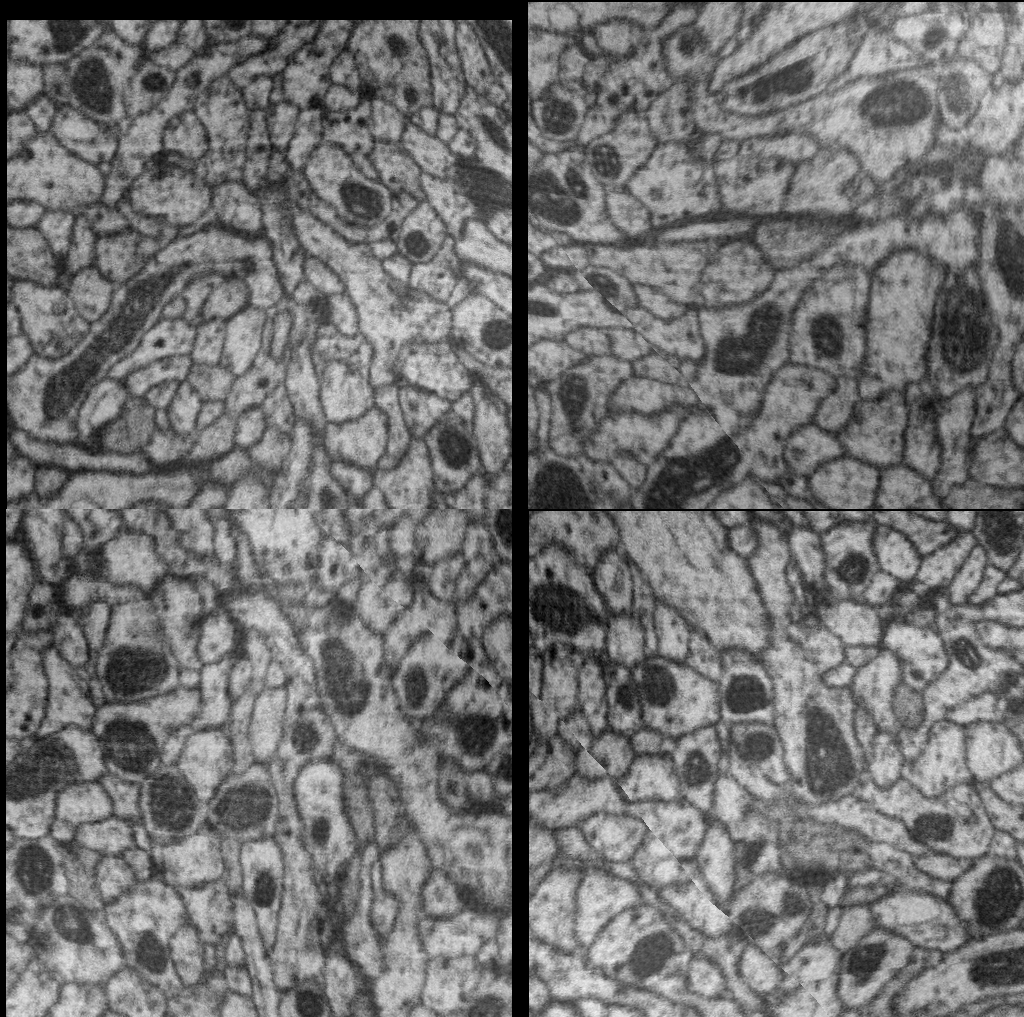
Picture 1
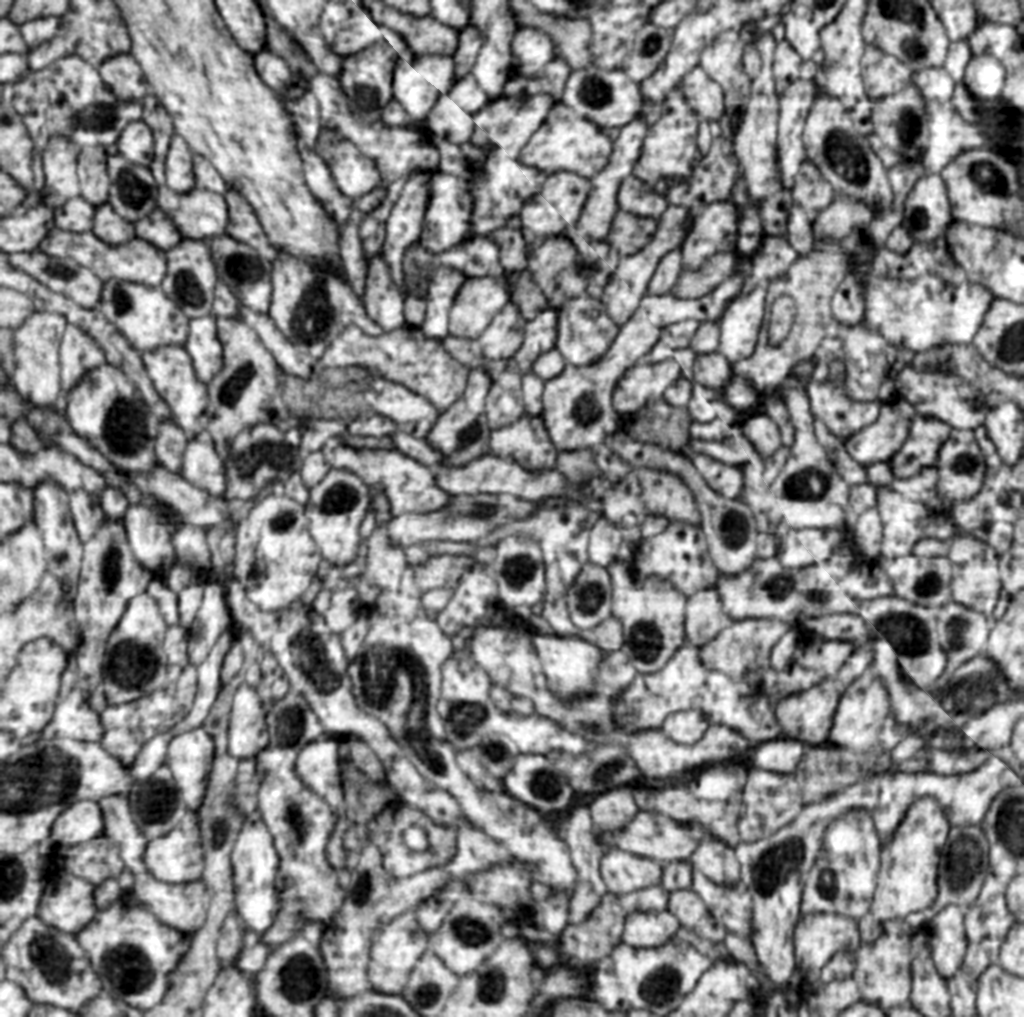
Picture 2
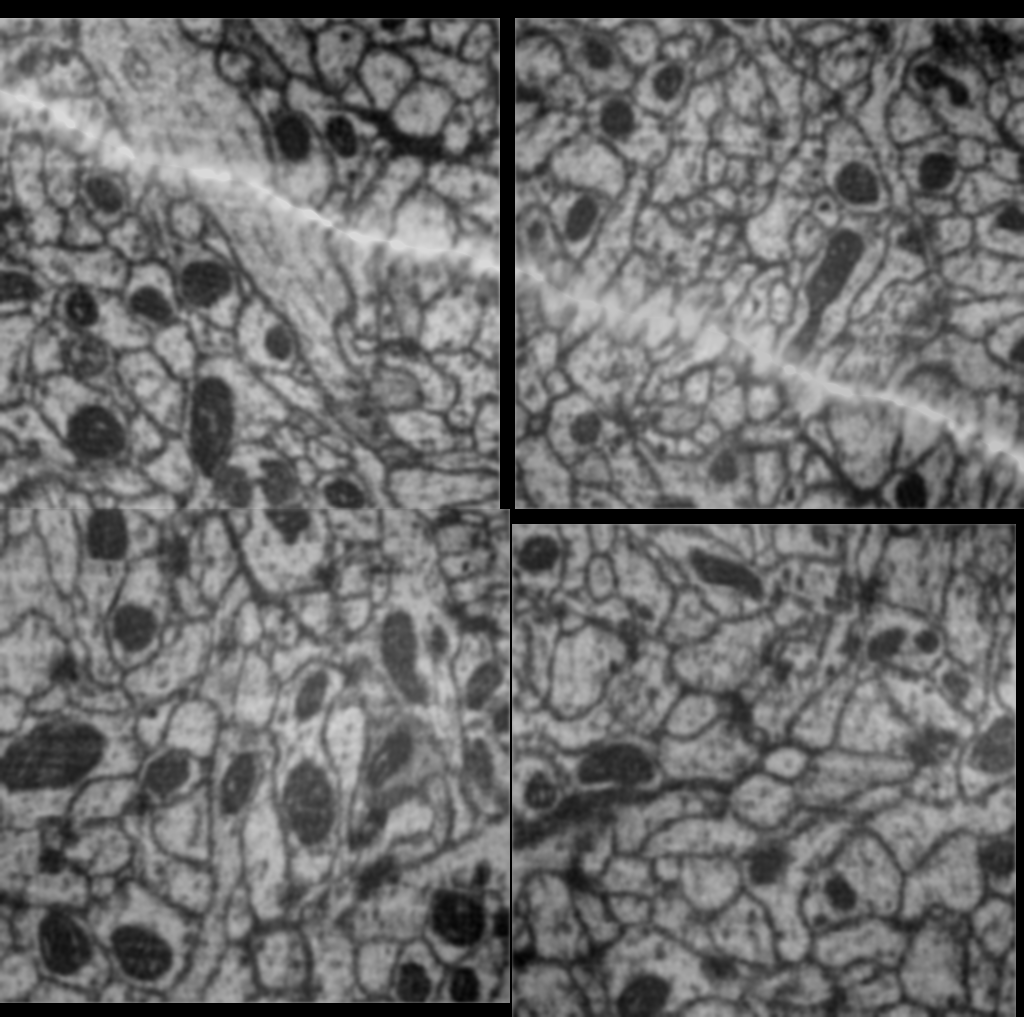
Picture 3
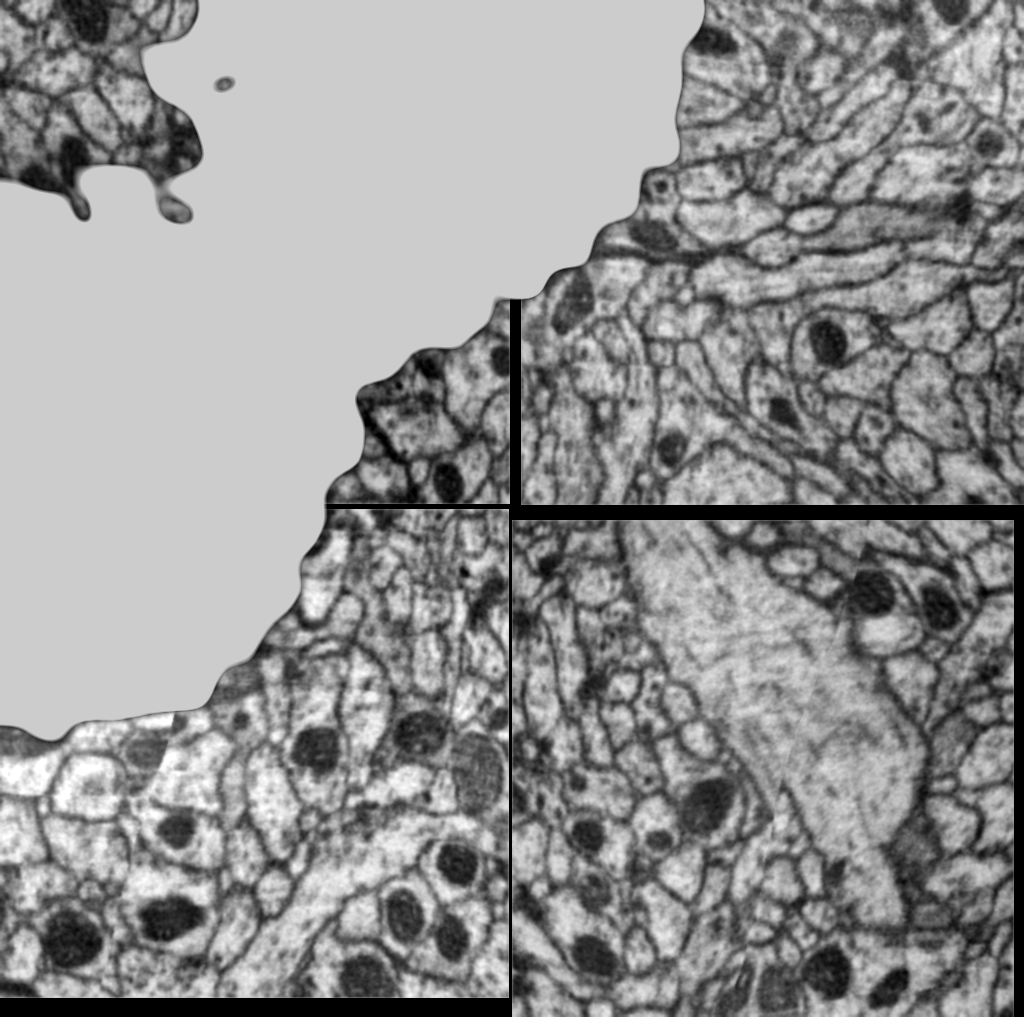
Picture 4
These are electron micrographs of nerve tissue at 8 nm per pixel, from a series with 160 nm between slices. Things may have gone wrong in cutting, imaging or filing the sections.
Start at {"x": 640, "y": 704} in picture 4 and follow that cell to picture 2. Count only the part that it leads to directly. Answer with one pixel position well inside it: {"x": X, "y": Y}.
{"x": 161, "y": 123}

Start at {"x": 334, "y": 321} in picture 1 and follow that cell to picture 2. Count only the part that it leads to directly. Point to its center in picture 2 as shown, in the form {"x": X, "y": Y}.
{"x": 847, "y": 304}

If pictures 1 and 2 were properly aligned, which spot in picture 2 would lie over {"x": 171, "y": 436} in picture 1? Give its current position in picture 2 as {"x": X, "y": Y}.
{"x": 694, "y": 438}

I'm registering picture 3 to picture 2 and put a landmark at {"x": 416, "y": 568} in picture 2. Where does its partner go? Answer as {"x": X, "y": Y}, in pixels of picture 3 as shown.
{"x": 436, "y": 538}

